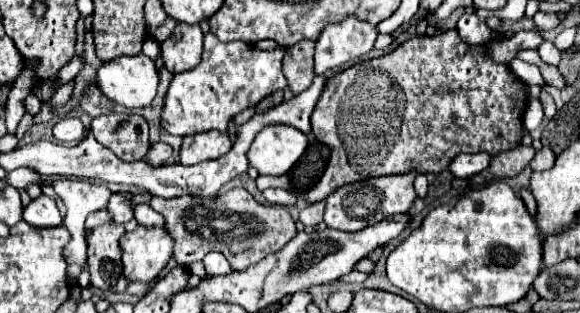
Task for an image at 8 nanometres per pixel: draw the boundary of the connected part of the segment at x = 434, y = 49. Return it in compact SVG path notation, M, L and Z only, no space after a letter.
M449 30L445 34L439 34L439 36L413 36L409 38L407 42L399 44L393 52L381 56L381 58L375 58L375 60L367 60L367 62L361 62L361 64L355 64L351 68L347 68L345 72L339 72L335 76L331 76L327 80L327 86L323 90L323 96L319 100L319 104L315 106L313 114L311 114L311 132L315 136L315 140L319 140L321 144L329 146L331 150L331 158L329 158L329 164L327 164L327 170L325 174L321 176L321 180L309 190L305 192L303 196L311 202L321 202L325 200L333 190L345 186L345 184L353 184L353 182L359 182L359 180L365 180L365 178L375 178L375 176L391 176L391 174L405 174L405 172L419 172L419 174L439 174L443 172L449 162L459 154L459 152L467 152L467 154L477 154L477 152L487 152L487 154L501 154L501 152L507 152L515 146L521 144L521 138L525 136L525 130L523 130L523 114L525 114L525 108L529 104L529 96L527 96L527 90L525 90L525 84L511 72L509 66L505 64L499 64L499 62L493 62L489 58L489 52L485 46L471 46L467 42L463 42L457 34L457 30Z

